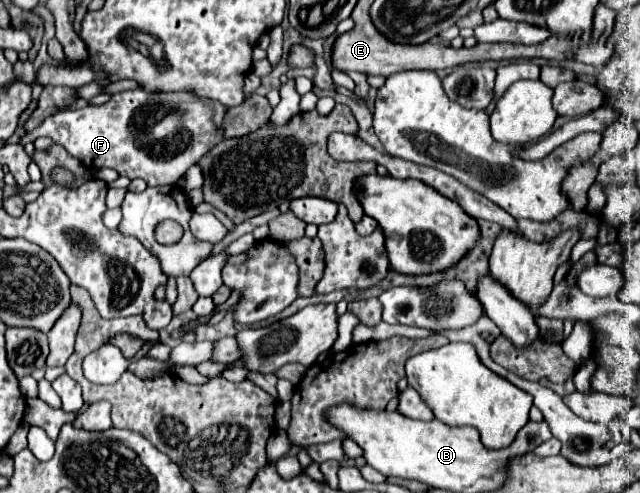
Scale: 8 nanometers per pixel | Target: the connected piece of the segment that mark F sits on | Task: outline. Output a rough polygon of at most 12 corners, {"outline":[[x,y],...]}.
{"outline":[[192,91],[116,93],[50,115],[86,169],[174,185],[224,139]]}

